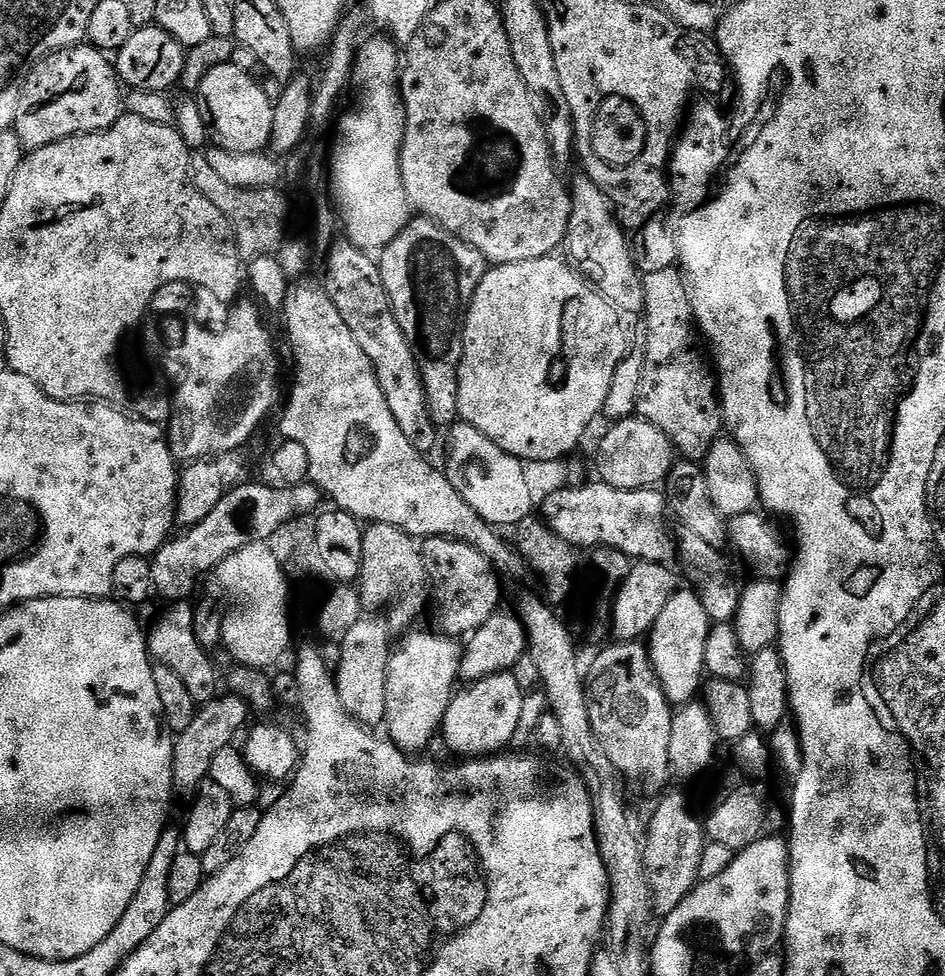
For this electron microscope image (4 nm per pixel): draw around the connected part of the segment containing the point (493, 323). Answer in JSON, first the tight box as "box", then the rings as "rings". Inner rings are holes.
{"box":[458,256,626,462],"rings":[[[543,256],[530,262],[497,264],[489,267],[485,271],[482,282],[472,299],[472,304],[468,308],[468,314],[464,318],[464,348],[460,352],[460,369],[458,370],[459,419],[476,427],[502,450],[523,462],[529,460],[563,461],[567,457],[567,452],[577,451],[581,447],[583,430],[592,418],[603,413],[606,394],[610,394],[610,382],[614,382],[614,370],[618,370],[618,366],[624,361],[626,355],[624,328],[620,325],[621,317],[616,309],[571,264],[563,259],[560,259],[561,261],[556,259],[552,256]]]}

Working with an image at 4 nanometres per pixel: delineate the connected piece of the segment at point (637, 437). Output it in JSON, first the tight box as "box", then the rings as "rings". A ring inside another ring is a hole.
{"box":[594,414,674,490],"rings":[[[633,414],[625,420],[615,421],[600,448],[594,453],[596,468],[600,471],[599,479],[618,490],[638,490],[656,488],[667,481],[668,472],[674,463],[674,449],[670,438],[650,422]]]}

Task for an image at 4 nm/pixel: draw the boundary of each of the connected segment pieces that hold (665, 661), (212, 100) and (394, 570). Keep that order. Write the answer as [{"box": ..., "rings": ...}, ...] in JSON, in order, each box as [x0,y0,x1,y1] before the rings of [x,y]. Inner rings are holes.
[{"box":[646,590,712,706],"rings":[[[696,590],[673,592],[670,602],[666,602],[666,610],[662,610],[658,622],[654,622],[646,647],[664,693],[673,706],[693,703],[705,683],[706,638],[712,625],[706,614],[706,606],[702,604],[700,592]]]},{"box":[198,62,274,152],"rings":[[[236,62],[210,70],[200,84],[198,99],[211,135],[220,146],[236,152],[263,152],[269,147],[274,126],[273,97],[268,97],[263,86]]]},{"box":[358,523,430,630],"rings":[[[369,523],[362,534],[362,564],[358,577],[358,591],[361,605],[388,604],[386,615],[389,628],[393,630],[399,630],[399,628],[404,628],[403,630],[411,629],[415,625],[412,623],[423,614],[424,607],[429,607],[430,604],[430,592],[426,587],[422,548],[417,537],[398,530],[398,526]]]}]

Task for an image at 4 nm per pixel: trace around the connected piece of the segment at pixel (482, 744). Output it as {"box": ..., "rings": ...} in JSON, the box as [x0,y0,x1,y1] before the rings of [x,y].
{"box":[442,671,525,758],"rings":[[[501,671],[490,674],[481,680],[465,683],[453,695],[450,706],[444,715],[442,725],[442,740],[453,752],[456,758],[488,758],[501,750],[507,749],[512,744],[512,736],[518,730],[518,722],[521,717],[522,702],[525,691],[520,688],[517,679],[512,676],[511,671]]]}

